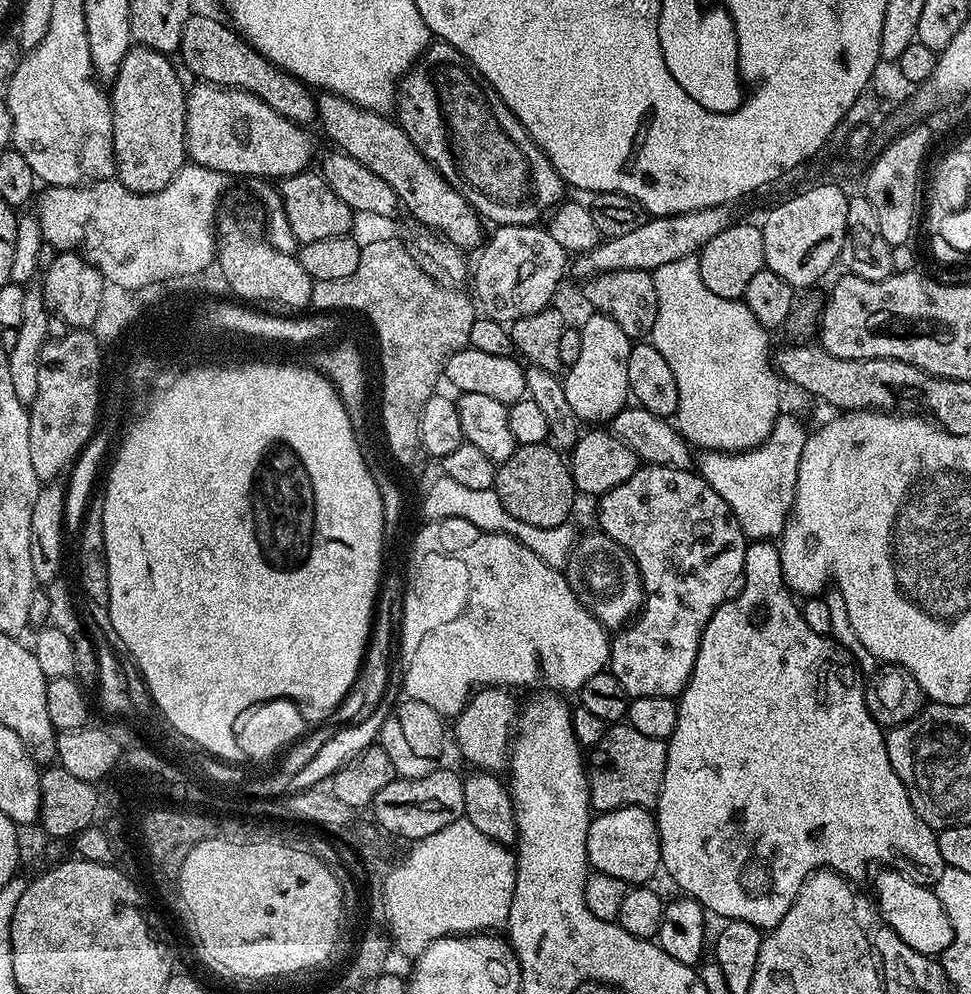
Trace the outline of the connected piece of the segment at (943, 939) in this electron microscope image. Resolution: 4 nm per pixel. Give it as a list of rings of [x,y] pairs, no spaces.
[[[885,867],[876,876],[876,904],[880,907],[880,916],[885,925],[896,931],[898,938],[906,942],[918,954],[936,958],[943,954],[952,944],[954,926],[938,902],[935,891],[927,884],[914,882],[909,876],[895,872],[892,867]]]

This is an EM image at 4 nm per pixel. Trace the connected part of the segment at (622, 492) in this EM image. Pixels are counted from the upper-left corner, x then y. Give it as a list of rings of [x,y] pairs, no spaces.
[[[645,463],[637,467],[636,473],[626,478],[622,486],[614,486],[614,490],[599,497],[598,504],[599,531],[605,532],[614,542],[623,544],[630,553],[640,571],[645,594],[644,603],[635,619],[611,637],[610,670],[614,678],[622,682],[622,690],[626,690],[629,697],[679,697],[694,670],[704,628],[725,600],[729,599],[734,585],[744,575],[749,541],[738,521],[732,517],[730,506],[726,506],[722,494],[711,488],[703,476],[689,469],[670,469]]]

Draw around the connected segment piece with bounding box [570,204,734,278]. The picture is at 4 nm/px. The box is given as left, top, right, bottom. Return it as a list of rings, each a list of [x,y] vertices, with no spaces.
[[[727,204],[710,206],[702,210],[694,210],[686,214],[673,216],[654,216],[647,220],[638,230],[621,236],[610,236],[601,239],[594,250],[579,253],[571,261],[570,272],[579,278],[597,276],[603,272],[618,270],[642,270],[653,272],[658,266],[666,266],[666,262],[678,262],[678,258],[696,256],[717,234],[722,234],[734,222],[733,209]]]

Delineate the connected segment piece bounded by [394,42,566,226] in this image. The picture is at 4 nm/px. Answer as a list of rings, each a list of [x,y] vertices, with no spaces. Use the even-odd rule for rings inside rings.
[[[443,42],[429,43],[419,60],[401,79],[398,88],[394,109],[396,123],[437,168],[441,178],[449,180],[485,221],[493,220],[496,226],[535,225],[540,215],[551,213],[565,199],[566,185],[558,170],[554,170],[548,155],[529,136],[498,93],[481,78],[479,70],[454,46]]]

